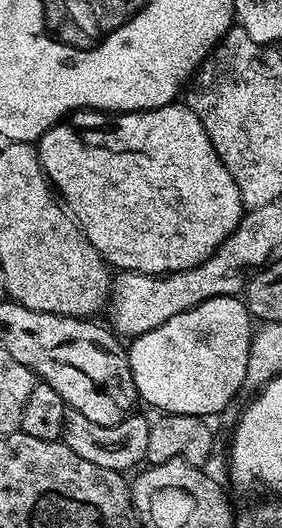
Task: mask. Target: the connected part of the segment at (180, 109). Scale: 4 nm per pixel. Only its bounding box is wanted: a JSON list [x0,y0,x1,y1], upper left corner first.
[37,103,245,275]

